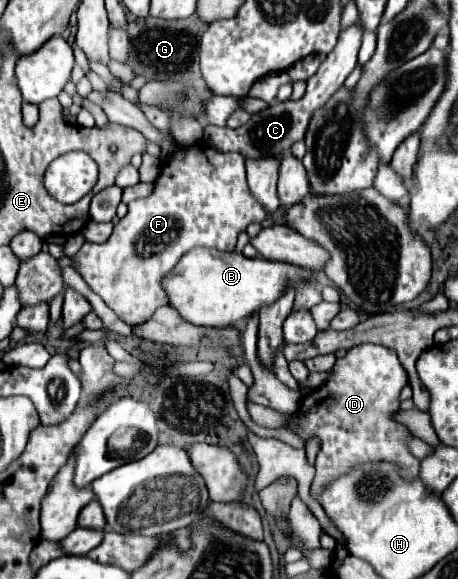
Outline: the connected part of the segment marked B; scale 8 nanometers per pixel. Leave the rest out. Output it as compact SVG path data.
M192 249L190 253L186 253L186 257L182 257L182 261L178 261L178 265L174 267L174 273L170 273L170 277L166 277L162 285L166 285L170 305L174 305L178 313L186 317L186 321L194 325L202 325L202 327L230 327L240 321L246 321L252 315L258 315L262 307L276 303L288 289L296 291L300 283L306 283L312 279L316 279L314 273L298 265L268 261L264 257L248 259L242 253L234 253L234 251L218 253L216 249Z

